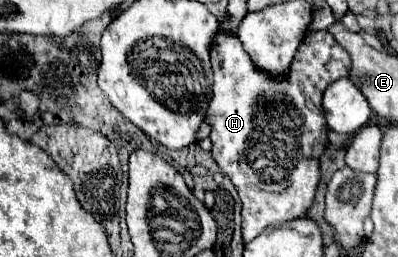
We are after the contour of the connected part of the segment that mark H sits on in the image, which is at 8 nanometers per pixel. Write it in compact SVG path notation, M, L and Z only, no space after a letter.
M219 31L211 47L215 71L213 99L205 123L211 127L211 155L235 185L243 203L243 241L253 241L265 227L303 217L321 181L321 155L329 143L321 99L327 85L347 77L349 53L329 31L307 33L285 75L271 77L257 69L233 33Z

